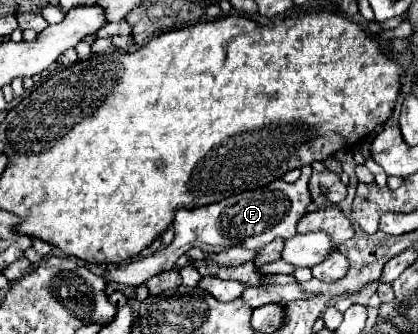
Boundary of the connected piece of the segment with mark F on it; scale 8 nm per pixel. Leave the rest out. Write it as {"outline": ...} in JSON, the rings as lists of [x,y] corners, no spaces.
{"outline":[[[310,165],[303,166],[297,182],[287,184],[285,180],[271,182],[269,186],[243,192],[239,196],[197,208],[197,210],[177,210],[173,230],[175,238],[173,242],[155,252],[153,256],[147,256],[143,260],[133,260],[129,264],[117,266],[111,272],[105,272],[105,280],[113,280],[125,286],[141,286],[149,280],[149,276],[157,276],[165,270],[171,270],[173,264],[181,254],[185,254],[189,248],[201,248],[203,252],[223,252],[231,246],[243,246],[249,250],[257,250],[265,244],[269,244],[273,238],[293,238],[297,234],[297,222],[307,214],[307,206],[313,202],[309,194],[308,181],[312,175]]]}

